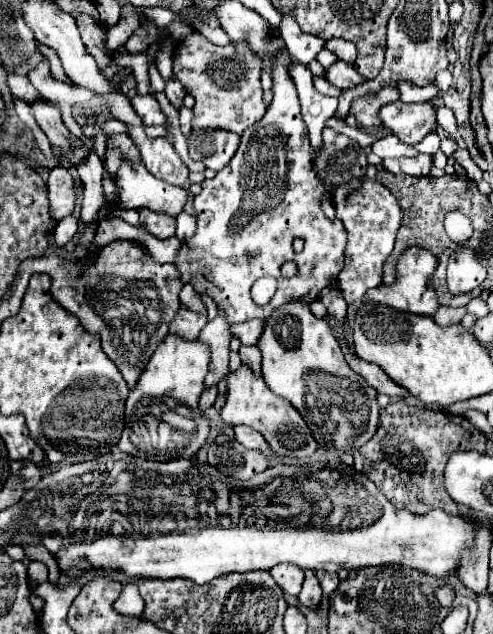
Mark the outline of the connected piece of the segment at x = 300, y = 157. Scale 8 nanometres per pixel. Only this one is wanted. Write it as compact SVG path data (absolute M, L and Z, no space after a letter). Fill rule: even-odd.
M281 64L279 68L275 68L273 92L275 96L267 108L267 114L263 116L263 120L259 120L259 124L243 132L239 150L233 160L221 172L217 172L213 180L203 182L201 194L195 196L197 234L189 242L181 244L175 258L175 266L181 272L183 284L193 282L199 294L207 292L209 296L213 296L219 310L227 314L231 324L239 324L251 318L269 318L275 308L299 298L315 300L325 286L335 284L335 276L343 268L343 248L347 244L347 232L343 232L343 224L339 220L329 220L319 206L319 196L325 194L323 184L317 180L311 164L311 146L307 140L307 128L299 112L295 86L291 84L291 80L287 80L287 68L283 68ZM295 238L305 240L305 248L299 254L293 252L291 246ZM289 260L297 264L297 274L285 278L281 276L281 266ZM261 276L273 276L279 282L277 292L267 306L257 306L249 296L253 282Z

